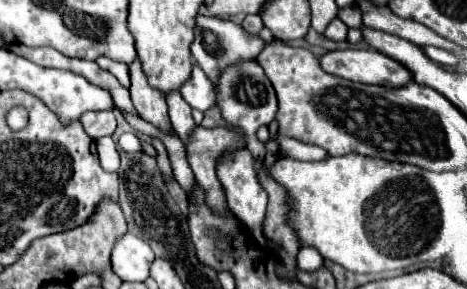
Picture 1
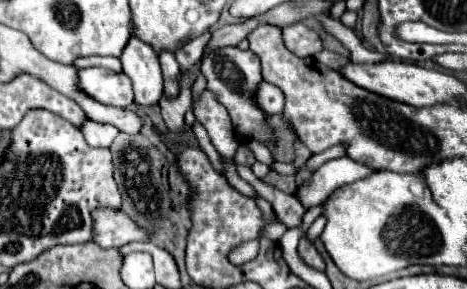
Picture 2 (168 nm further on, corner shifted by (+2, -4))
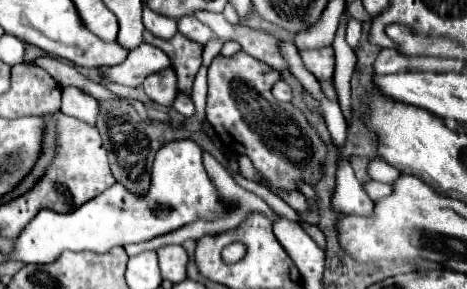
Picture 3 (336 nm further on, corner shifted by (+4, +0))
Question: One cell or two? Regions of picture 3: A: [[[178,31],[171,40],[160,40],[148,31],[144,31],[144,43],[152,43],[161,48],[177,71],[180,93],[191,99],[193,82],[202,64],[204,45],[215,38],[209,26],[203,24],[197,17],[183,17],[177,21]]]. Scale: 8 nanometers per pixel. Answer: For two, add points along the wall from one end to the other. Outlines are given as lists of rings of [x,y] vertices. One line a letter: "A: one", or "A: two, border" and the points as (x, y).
A: two, border (178, 30), (185, 38), (203, 45)

